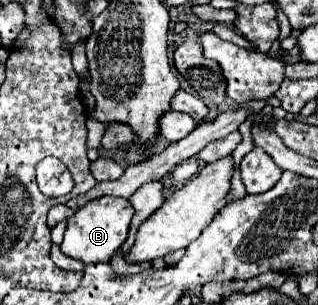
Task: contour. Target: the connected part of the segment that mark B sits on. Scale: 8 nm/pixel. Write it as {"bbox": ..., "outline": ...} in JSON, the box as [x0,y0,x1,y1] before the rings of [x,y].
{"bbox":[60,196,134,264],"outline":[[[102,196],[80,210],[74,212],[74,216],[68,218],[66,232],[64,232],[64,242],[60,244],[62,252],[70,258],[80,260],[82,264],[98,264],[98,262],[110,262],[116,250],[124,244],[128,236],[128,226],[132,220],[134,208],[126,198],[116,198],[116,196]]]}

